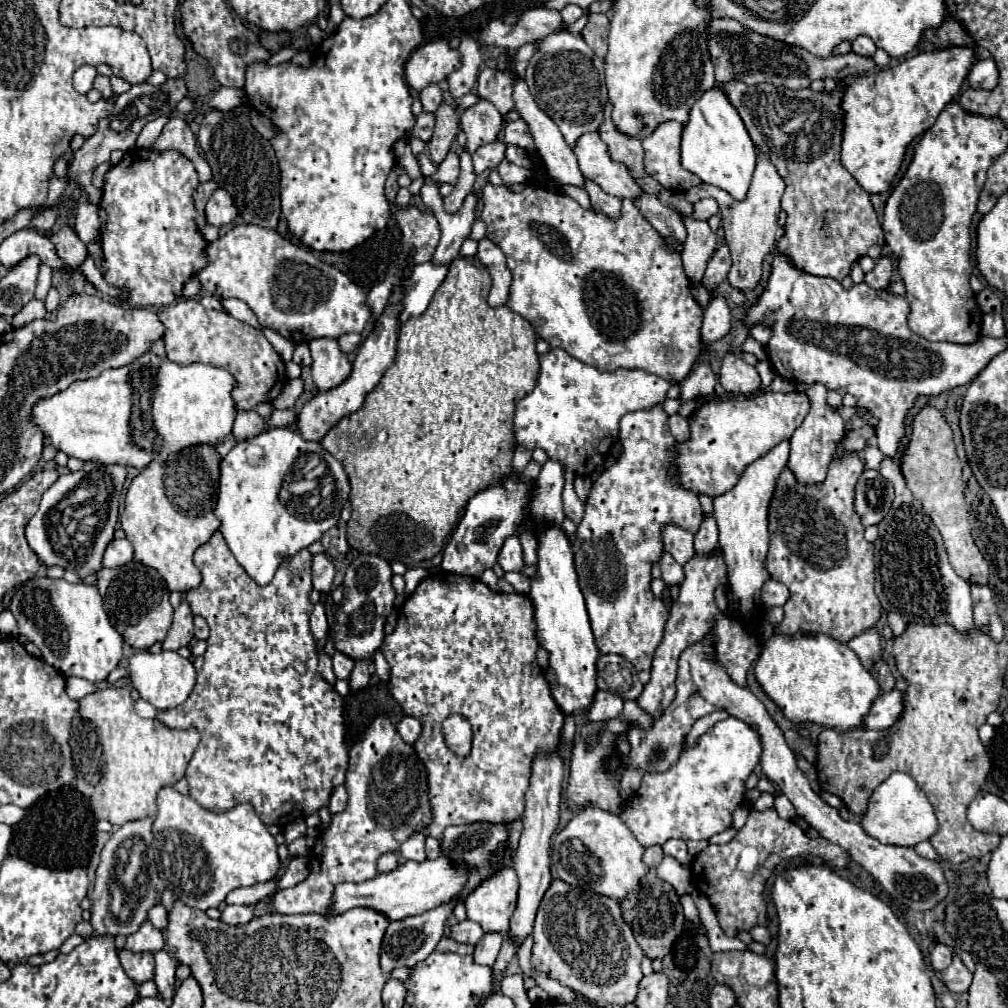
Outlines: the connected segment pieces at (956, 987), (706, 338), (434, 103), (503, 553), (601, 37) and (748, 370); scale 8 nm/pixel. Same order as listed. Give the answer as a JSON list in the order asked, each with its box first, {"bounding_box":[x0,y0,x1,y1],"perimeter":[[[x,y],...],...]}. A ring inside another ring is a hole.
[{"bounding_box":[941,948,973,992],"perimeter":[[[953,948],[953,966],[949,966],[941,972],[943,984],[951,992],[967,992],[971,986],[971,978],[973,978],[973,974],[965,968],[965,964],[959,958],[959,952]]]},{"bounding_box":[701,296,731,344],"perimeter":[[[715,296],[709,306],[705,308],[705,318],[701,326],[701,342],[703,344],[713,344],[721,340],[731,328],[731,312],[725,302],[725,298]]]},{"bounding_box":[419,84,443,112],"perimeter":[[[431,84],[431,86],[427,86],[425,90],[421,90],[419,100],[421,100],[421,104],[423,104],[423,112],[435,112],[437,106],[443,102],[441,94],[443,94],[443,92],[441,92],[441,88],[439,88],[437,84]]]},{"bounding_box":[497,536,525,572],"perimeter":[[[509,536],[503,542],[503,546],[499,550],[497,562],[499,562],[499,566],[505,572],[511,572],[511,570],[519,572],[519,570],[523,570],[523,566],[525,566],[523,564],[523,550],[521,550],[521,544],[519,544],[519,538],[517,536]]]},{"bounding_box":[581,14,609,58],"perimeter":[[[589,14],[587,26],[583,28],[581,36],[599,58],[605,58],[607,54],[607,34],[609,34],[609,18],[605,14]]]},{"bounding_box":[719,352,761,394],"perimeter":[[[729,352],[723,358],[721,364],[721,372],[719,372],[719,382],[727,392],[735,392],[735,394],[747,394],[759,388],[761,378],[755,370],[755,366],[747,364],[739,354]]]}]

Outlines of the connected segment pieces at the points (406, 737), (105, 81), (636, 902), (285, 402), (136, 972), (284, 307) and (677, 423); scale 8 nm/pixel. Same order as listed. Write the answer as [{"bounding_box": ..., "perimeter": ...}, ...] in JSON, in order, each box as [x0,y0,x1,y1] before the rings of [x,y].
[{"bounding_box":[395,716,421,744],"perimeter":[[[405,716],[401,722],[395,724],[395,728],[399,730],[399,736],[403,738],[403,742],[407,744],[413,744],[421,734],[421,722],[413,716]]]},{"bounding_box":[93,74,113,99],"perimeter":[[[98,74],[97,78],[94,80],[93,87],[95,90],[99,90],[99,92],[101,92],[101,96],[103,96],[104,99],[109,99],[113,96],[110,79],[107,78],[107,76]]]},{"bounding_box":[621,846,685,958],"perimeter":[[[651,846],[645,850],[643,862],[649,866],[649,874],[641,880],[639,888],[621,904],[623,910],[623,918],[629,922],[629,926],[635,932],[635,938],[639,942],[639,946],[643,948],[643,954],[647,958],[665,958],[675,942],[675,938],[681,934],[683,926],[685,926],[685,916],[683,916],[683,908],[679,904],[679,896],[673,890],[671,884],[663,882],[661,878],[657,878],[655,870],[663,860],[663,850],[661,846]]]},{"bounding_box":[273,378,303,410],"perimeter":[[[297,378],[297,380],[289,380],[287,386],[283,388],[283,392],[273,400],[273,408],[277,410],[291,410],[297,402],[297,398],[301,396],[303,392],[303,382]]]},{"bounding_box":[119,948,155,984],"perimeter":[[[127,948],[119,950],[119,958],[121,958],[121,966],[125,970],[125,974],[135,980],[137,984],[145,982],[145,980],[153,980],[155,976],[155,964],[153,964],[153,954],[151,952],[129,952]]]},{"bounding_box":[197,224,373,344],"perimeter":[[[237,224],[219,240],[207,246],[207,256],[207,268],[197,274],[203,288],[217,298],[243,300],[253,310],[261,326],[277,330],[289,342],[301,344],[311,342],[315,338],[339,338],[347,332],[363,332],[363,328],[373,316],[367,306],[367,292],[363,288],[353,284],[335,266],[315,258],[311,250],[295,246],[291,240],[283,238],[277,230],[251,224]]]},{"bounding_box":[669,414,689,442],"perimeter":[[[675,414],[675,416],[669,418],[669,428],[671,428],[671,434],[675,436],[677,442],[687,442],[687,438],[689,438],[689,418]]]}]

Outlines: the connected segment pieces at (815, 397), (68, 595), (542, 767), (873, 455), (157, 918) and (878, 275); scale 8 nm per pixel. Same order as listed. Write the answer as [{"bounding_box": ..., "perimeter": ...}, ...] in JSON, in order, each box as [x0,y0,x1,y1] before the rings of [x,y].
[{"bounding_box":[787,384,845,484],"perimeter":[[[813,384],[805,392],[811,400],[811,410],[805,416],[803,424],[793,432],[791,436],[791,456],[787,462],[787,468],[795,474],[795,480],[799,484],[819,484],[827,476],[829,464],[837,452],[837,444],[845,436],[845,420],[833,412],[827,404],[827,388],[823,384]]]},{"bounding_box":[11,578,123,682],"perimeter":[[[39,578],[21,584],[11,600],[19,634],[33,642],[47,664],[65,676],[79,676],[89,682],[103,682],[123,656],[123,638],[109,624],[101,594],[95,584],[69,584],[63,578]]]},{"bounding_box":[509,752,565,946],"perimeter":[[[559,752],[537,754],[533,760],[531,784],[529,784],[529,790],[525,792],[525,812],[521,816],[525,826],[523,826],[523,834],[519,840],[517,858],[513,862],[513,868],[517,870],[517,876],[519,876],[519,900],[517,900],[517,908],[511,916],[509,936],[517,946],[531,934],[539,902],[551,884],[551,872],[549,872],[549,848],[551,846],[549,846],[549,842],[551,842],[551,834],[555,832],[557,822],[559,822],[563,772],[565,772],[565,768],[563,768],[563,760],[561,760]]]},{"bounding_box":[863,446,885,470],"perimeter":[[[867,446],[867,448],[863,450],[865,468],[873,468],[873,470],[877,470],[883,458],[885,458],[885,456],[883,456],[883,454],[881,454],[881,450],[879,450],[879,448],[875,448],[875,446]]]},{"bounding_box":[149,906,167,930],"perimeter":[[[153,906],[149,910],[149,920],[159,928],[159,930],[165,930],[167,928],[167,910],[163,906]]]},{"bounding_box":[865,256,893,290],"perimeter":[[[883,256],[877,260],[877,266],[865,274],[865,284],[875,290],[885,290],[889,286],[889,278],[893,274],[893,260]]]}]

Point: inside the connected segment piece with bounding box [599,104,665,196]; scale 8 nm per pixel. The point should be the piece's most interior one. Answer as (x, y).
(624, 149)

